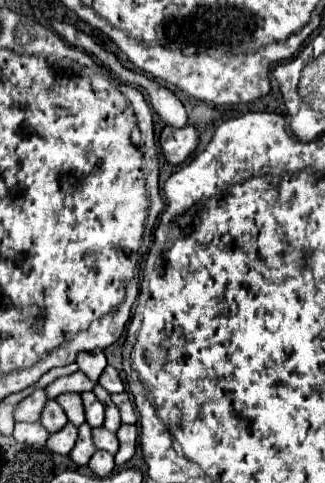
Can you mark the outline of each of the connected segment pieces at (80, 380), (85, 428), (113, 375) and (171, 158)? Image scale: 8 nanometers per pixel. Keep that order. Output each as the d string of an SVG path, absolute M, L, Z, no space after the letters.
M74 372L70 376L64 376L64 378L58 378L54 380L52 384L46 386L46 394L48 398L56 398L58 394L64 394L64 392L86 392L86 390L92 390L94 382L84 374L84 372Z
M82 424L78 428L78 440L76 440L76 446L72 448L70 452L70 458L72 462L76 462L78 466L86 466L88 460L92 458L92 454L96 452L94 448L94 442L92 442L92 436L90 436L90 426L88 424Z
M106 366L106 370L102 372L98 384L100 384L104 390L108 390L110 394L114 394L114 392L124 392L124 384L122 384L118 372L116 372L112 366Z
M166 126L160 134L160 146L164 158L174 166L182 164L194 152L196 144L198 144L198 134L192 126L184 126L184 128Z

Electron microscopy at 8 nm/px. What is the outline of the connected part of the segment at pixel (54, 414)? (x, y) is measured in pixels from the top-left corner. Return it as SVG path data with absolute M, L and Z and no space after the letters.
M48 400L44 410L42 410L42 416L40 416L40 424L50 432L58 432L64 428L66 424L66 414L62 412L62 406L56 402L56 400Z

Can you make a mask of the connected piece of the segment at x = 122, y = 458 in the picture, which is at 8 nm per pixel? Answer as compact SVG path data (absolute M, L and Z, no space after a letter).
M124 424L124 426L118 428L116 436L118 436L118 442L120 442L120 448L118 448L116 456L114 456L116 466L120 466L120 464L124 464L126 460L132 458L134 450L136 450L136 434L138 434L136 426L126 426Z

